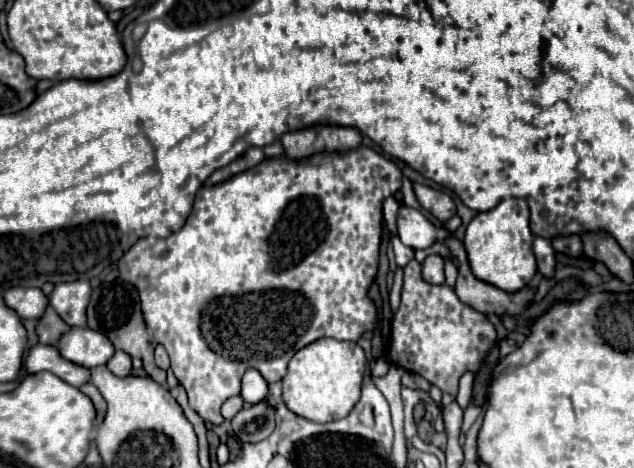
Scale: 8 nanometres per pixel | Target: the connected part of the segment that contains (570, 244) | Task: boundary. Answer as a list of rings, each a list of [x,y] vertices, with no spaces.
[[[573,234],[573,236],[557,236],[551,240],[553,242],[553,248],[561,254],[567,254],[567,256],[581,256],[583,254],[583,242],[581,242],[581,236]]]

